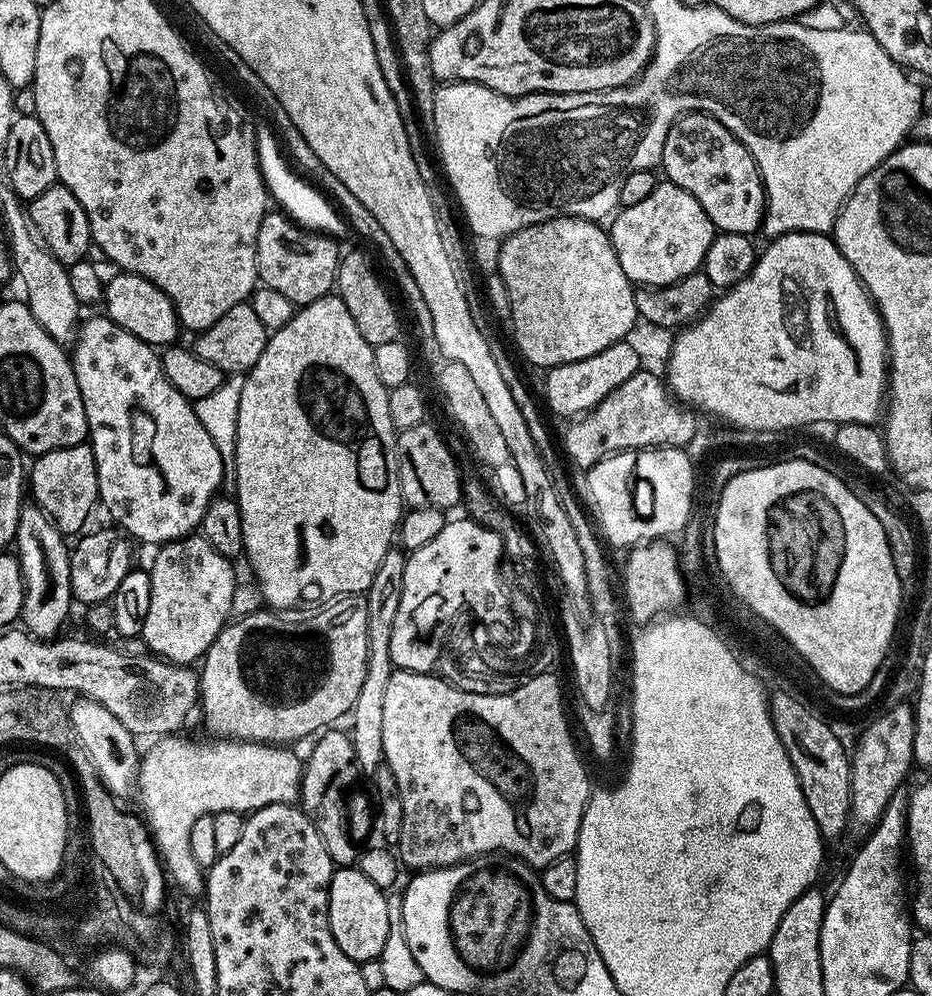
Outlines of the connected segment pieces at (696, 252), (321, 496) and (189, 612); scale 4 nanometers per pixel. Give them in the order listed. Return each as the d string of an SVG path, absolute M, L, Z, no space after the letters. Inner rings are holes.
M671 182L657 183L654 191L645 200L629 208L621 207L611 217L610 223L610 235L614 254L618 254L618 266L622 266L626 278L633 285L646 288L661 288L701 271L706 252L710 250L710 244L718 231L710 222L706 210L702 210L698 198L694 198L694 194L690 194L682 186Z
M329 294L314 302L297 307L294 318L286 322L278 331L269 335L266 350L262 358L246 374L245 385L238 403L236 462L237 488L234 495L236 505L242 514L242 538L244 556L256 575L256 584L260 587L260 596L269 609L281 614L289 614L295 608L312 610L339 597L367 593L370 582L382 558L386 558L388 549L393 547L394 537L402 519L402 497L400 494L400 463L396 457L397 429L390 422L390 402L388 389L382 386L378 370L374 370L373 345L362 338L350 310L340 301L339 295Z
M199 534L161 544L155 552L148 572L150 610L146 610L142 640L148 643L147 651L159 659L181 666L195 665L233 615L232 595L236 592L233 561L218 554Z

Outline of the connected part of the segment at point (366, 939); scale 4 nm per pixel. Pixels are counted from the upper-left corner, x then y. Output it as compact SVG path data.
M337 867L328 887L328 928L334 934L334 942L338 942L342 954L357 962L379 960L382 946L386 946L386 934L390 934L385 889L374 886L374 882L370 882L359 867Z

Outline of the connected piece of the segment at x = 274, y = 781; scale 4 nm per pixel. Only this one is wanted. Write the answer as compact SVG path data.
M184 734L161 736L148 749L143 749L136 774L135 791L140 792L142 819L152 834L152 843L159 852L167 879L172 880L188 896L199 897L204 891L205 869L200 867L190 851L190 826L203 816L217 812L251 814L267 804L296 804L300 798L301 757L296 757L291 747L253 742L212 738L187 740Z

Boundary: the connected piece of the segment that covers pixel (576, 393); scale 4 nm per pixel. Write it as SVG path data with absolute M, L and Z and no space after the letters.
M627 339L620 340L617 344L606 346L598 354L590 354L590 358L582 358L578 362L569 364L560 364L557 368L547 369L544 380L544 396L548 399L548 404L560 416L567 418L576 418L581 414L588 412L606 394L618 390L626 378L630 378L635 372L641 371L638 355L633 347L627 342Z

